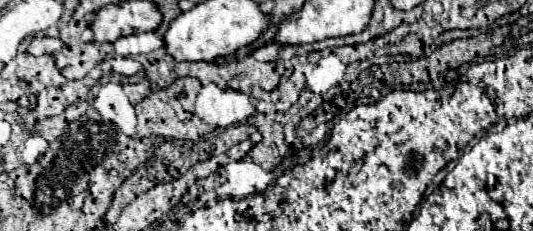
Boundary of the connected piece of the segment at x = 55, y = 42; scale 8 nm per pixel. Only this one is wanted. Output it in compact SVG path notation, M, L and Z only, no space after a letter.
M34 37L28 45L30 55L44 55L44 53L56 53L64 43L54 37Z

